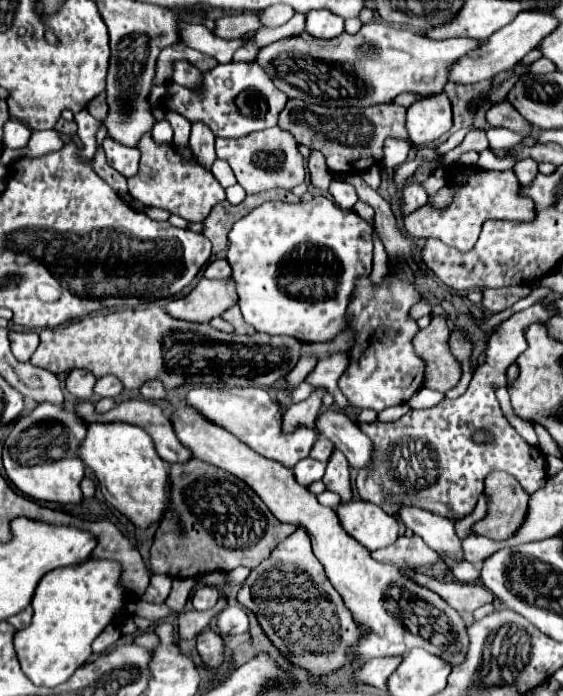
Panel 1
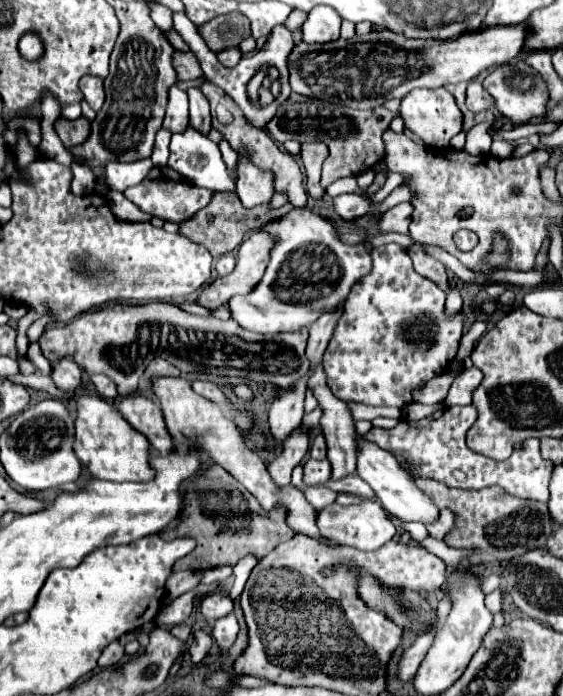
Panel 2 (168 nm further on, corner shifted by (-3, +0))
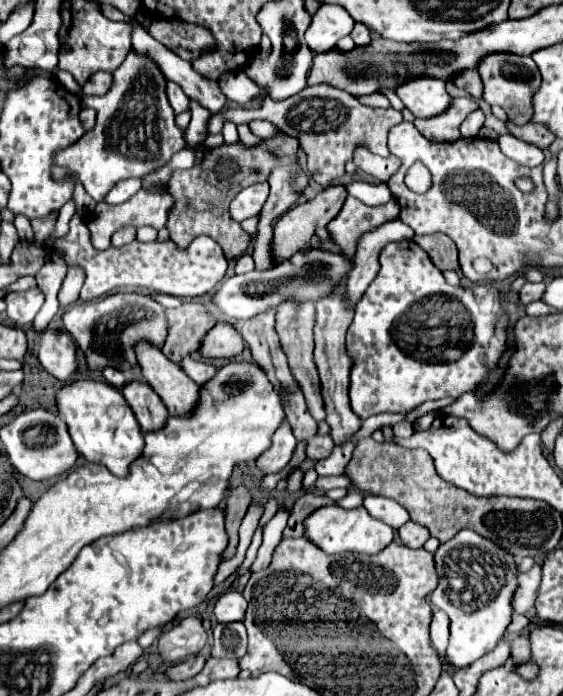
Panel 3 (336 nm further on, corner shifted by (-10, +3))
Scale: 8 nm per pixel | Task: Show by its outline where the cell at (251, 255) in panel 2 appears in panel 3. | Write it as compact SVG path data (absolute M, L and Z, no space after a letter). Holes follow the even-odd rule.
M328 186L324 192L316 194L312 200L296 204L284 216L280 216L278 222L274 224L274 240L272 240L274 260L280 264L282 260L286 260L292 254L296 254L304 244L310 244L310 238L314 236L314 232L318 228L326 228L326 224L332 218L336 218L336 214L340 212L346 196L348 196L348 192L346 192L344 186Z

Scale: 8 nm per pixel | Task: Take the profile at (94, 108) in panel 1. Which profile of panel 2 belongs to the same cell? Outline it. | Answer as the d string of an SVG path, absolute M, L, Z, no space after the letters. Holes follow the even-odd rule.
M85 75L79 81L79 88L83 91L84 99L98 112L105 101L103 79L92 75Z

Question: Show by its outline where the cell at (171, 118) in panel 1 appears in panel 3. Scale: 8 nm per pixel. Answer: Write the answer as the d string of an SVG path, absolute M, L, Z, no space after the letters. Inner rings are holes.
M176 82L166 84L166 96L168 96L168 102L170 102L170 106L174 108L176 114L188 110L188 96L180 90L180 86Z

